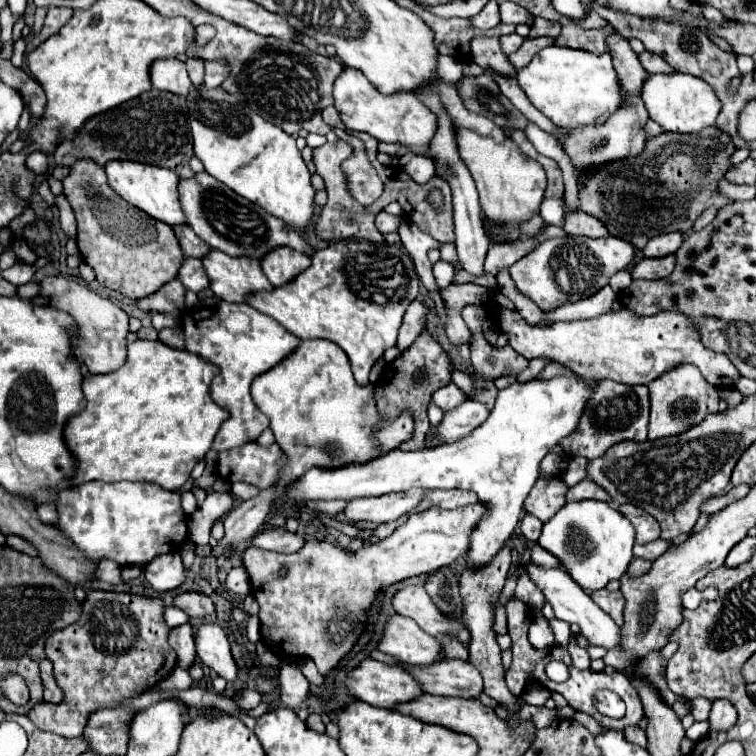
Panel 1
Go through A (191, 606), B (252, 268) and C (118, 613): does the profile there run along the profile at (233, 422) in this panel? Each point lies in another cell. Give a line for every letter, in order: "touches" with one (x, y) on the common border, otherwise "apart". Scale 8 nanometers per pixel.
A: apart
B: touches (232, 302)
C: apart

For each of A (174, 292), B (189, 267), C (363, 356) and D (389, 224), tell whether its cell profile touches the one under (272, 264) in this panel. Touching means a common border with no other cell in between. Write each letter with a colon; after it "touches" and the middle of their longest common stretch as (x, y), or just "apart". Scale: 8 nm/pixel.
A: apart
B: apart
C: touches (295, 275)
D: apart

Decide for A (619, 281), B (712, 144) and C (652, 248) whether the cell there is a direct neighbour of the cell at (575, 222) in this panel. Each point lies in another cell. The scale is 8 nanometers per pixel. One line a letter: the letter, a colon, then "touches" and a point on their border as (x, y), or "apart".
A: apart
B: touches (597, 218)
C: apart

